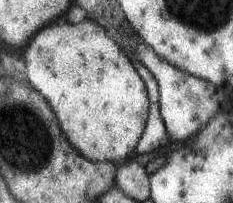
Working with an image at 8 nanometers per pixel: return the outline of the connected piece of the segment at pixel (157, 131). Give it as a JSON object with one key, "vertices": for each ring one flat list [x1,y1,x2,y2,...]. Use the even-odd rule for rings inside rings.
{"vertices":[[132,57,132,60,147,82,151,98,151,117,148,121,147,132,144,133,143,140,140,141,138,154,150,154,154,150,166,148,171,139,168,136,167,123,163,115,161,88,157,77,152,74,152,71,147,66,144,66,143,62,136,61,134,57]]}

